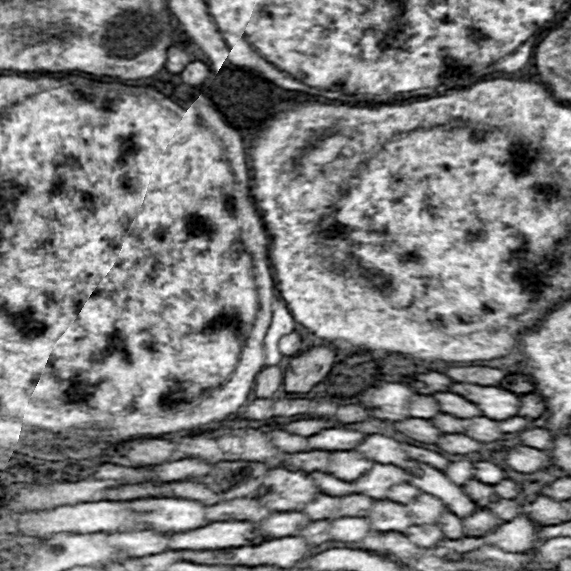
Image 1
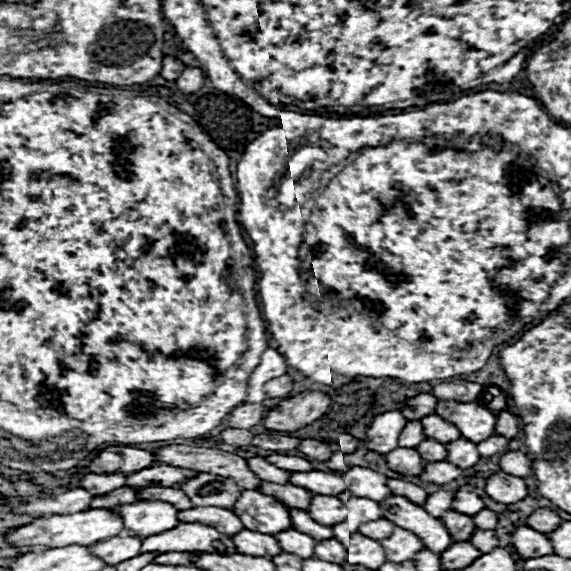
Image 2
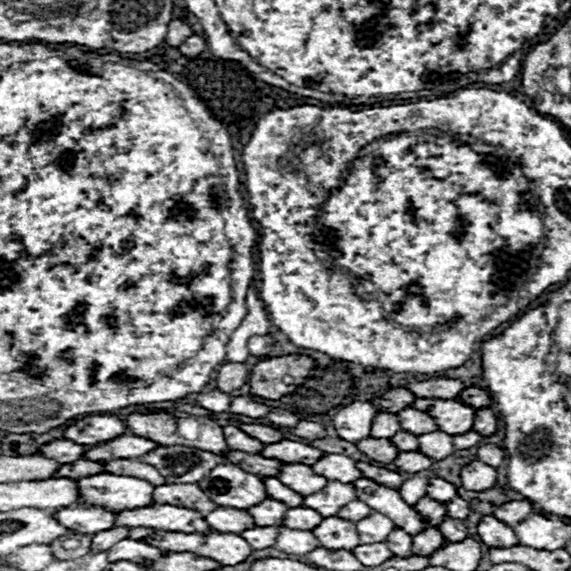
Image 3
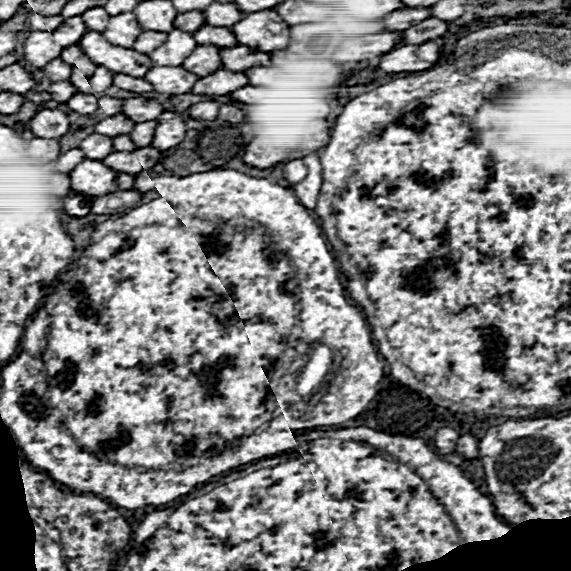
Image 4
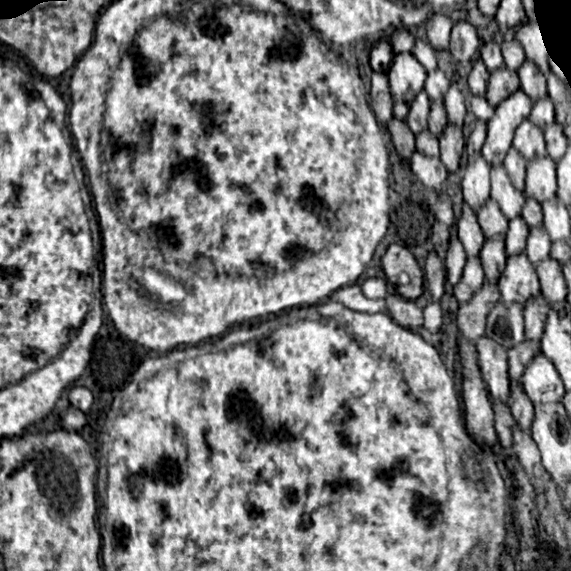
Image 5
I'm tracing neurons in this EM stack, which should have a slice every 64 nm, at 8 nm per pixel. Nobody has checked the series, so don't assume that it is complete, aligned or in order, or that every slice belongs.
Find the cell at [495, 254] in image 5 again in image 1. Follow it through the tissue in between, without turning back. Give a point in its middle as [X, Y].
[310, 461]

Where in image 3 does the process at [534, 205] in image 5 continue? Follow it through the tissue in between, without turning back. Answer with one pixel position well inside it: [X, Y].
[299, 518]

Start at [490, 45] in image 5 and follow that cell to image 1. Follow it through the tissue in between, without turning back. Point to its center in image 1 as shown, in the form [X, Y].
[509, 490]

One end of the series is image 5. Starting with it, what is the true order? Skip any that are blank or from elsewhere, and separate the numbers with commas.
5, 4, 2, 1, 3

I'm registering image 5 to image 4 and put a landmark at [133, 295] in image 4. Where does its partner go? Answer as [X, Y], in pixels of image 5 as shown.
[286, 103]

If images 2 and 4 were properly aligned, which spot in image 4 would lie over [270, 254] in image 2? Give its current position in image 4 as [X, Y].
[326, 297]

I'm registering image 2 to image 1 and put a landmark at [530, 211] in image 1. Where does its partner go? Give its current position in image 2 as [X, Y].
[521, 232]

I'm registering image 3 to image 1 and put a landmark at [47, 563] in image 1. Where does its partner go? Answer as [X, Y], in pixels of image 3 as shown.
[8, 537]

